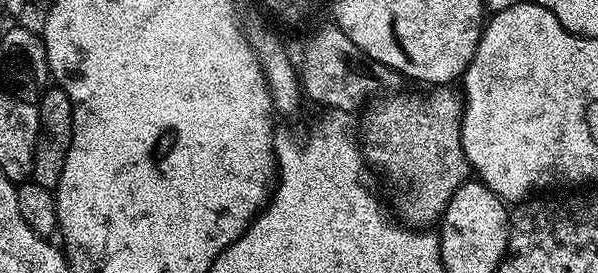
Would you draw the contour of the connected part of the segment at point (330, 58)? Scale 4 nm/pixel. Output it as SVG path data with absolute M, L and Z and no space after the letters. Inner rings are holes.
M328 22L324 28L315 32L315 37L307 44L301 64L301 83L303 95L315 104L324 104L324 109L339 114L362 109L380 94L395 94L405 84L404 77L384 64L374 64L357 45L334 23ZM336 108L336 109L335 109Z

